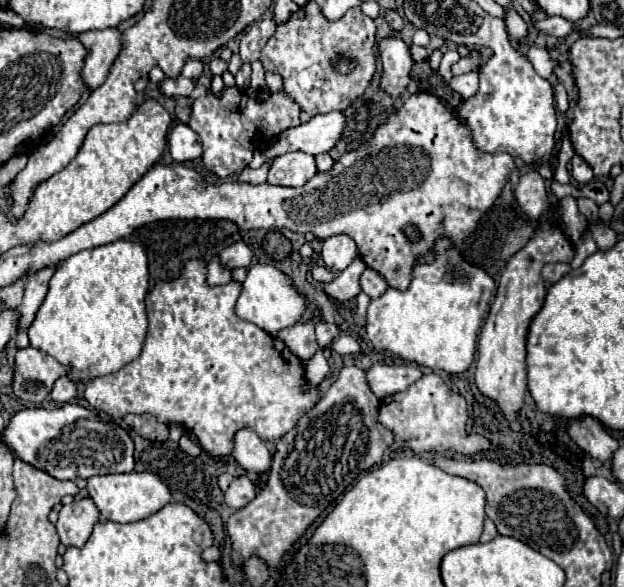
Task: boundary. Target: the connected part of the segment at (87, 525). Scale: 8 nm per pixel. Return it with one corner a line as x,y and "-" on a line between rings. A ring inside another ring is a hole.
83,497
73,501
71,505
63,505
57,519
57,533
63,545
67,547
83,547
99,521
99,509
95,507
91,497

